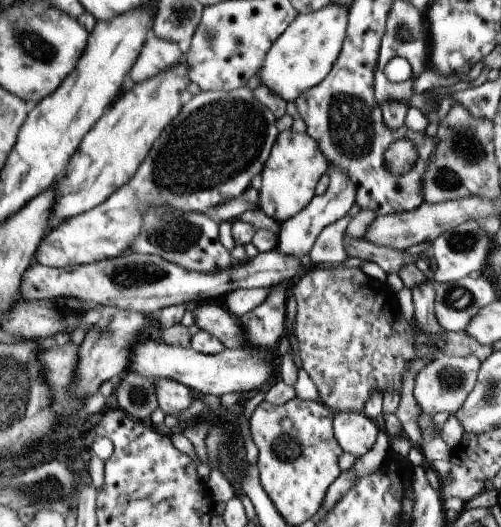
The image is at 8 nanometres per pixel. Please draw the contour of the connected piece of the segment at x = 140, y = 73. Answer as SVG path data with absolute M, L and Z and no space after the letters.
M151 30L148 31L131 69L128 71L133 83L152 78L166 67L175 65L183 55L183 46L175 42L158 38Z

